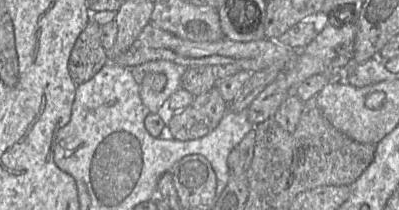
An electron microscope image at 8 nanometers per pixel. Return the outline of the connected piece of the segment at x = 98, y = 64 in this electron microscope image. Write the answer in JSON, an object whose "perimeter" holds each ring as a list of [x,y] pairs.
{"perimeter":[[[90,19],[77,38],[69,58],[69,72],[79,85],[90,80],[110,60],[101,43],[101,26]]]}

